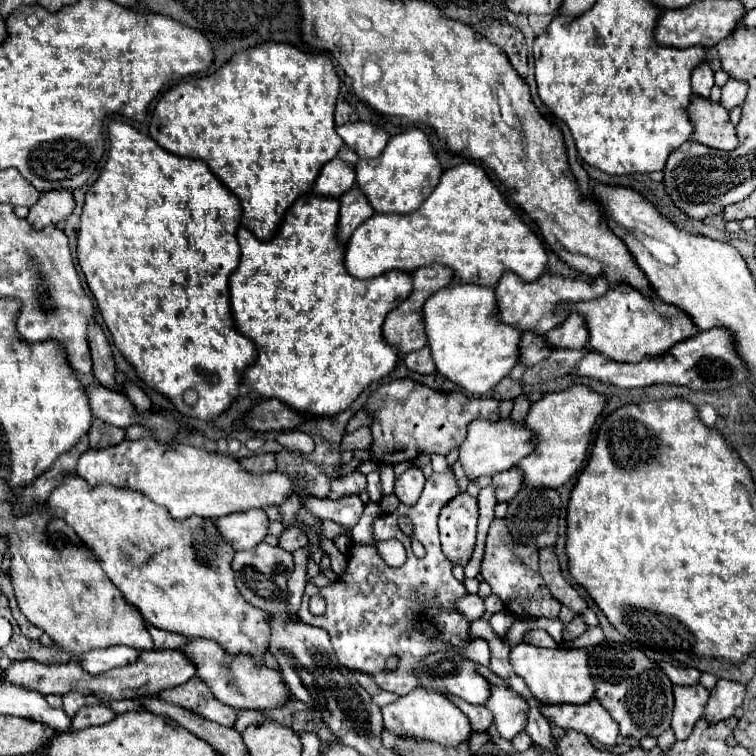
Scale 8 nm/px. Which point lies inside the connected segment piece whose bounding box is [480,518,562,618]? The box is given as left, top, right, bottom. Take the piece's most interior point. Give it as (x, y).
(511, 569)

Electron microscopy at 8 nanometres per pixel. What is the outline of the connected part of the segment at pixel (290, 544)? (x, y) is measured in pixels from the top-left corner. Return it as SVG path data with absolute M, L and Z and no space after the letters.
M286 528L284 534L280 536L280 544L278 546L288 550L288 552L294 552L298 548L310 546L310 540L308 540L308 536L300 528Z

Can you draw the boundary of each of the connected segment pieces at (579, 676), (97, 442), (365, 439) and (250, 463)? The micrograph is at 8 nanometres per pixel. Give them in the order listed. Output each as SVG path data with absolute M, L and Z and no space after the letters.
M520 642L510 652L510 664L514 672L524 678L526 686L536 700L544 704L586 704L594 698L594 680L588 668L588 650L582 648L536 648Z
M92 420L90 426L90 446L98 448L98 446L114 446L120 444L124 440L124 430L114 428L102 420Z
M358 428L356 432L352 432L350 436L346 436L342 440L342 448L344 450L370 450L372 446L372 430L370 428Z
M252 454L252 458L242 458L240 464L248 472L270 472L276 468L276 454Z

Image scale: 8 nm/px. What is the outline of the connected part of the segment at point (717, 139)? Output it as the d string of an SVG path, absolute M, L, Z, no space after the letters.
M694 96L690 108L690 120L694 124L692 138L708 148L734 150L738 146L736 128L728 118L728 112L720 104L712 104L704 98Z

